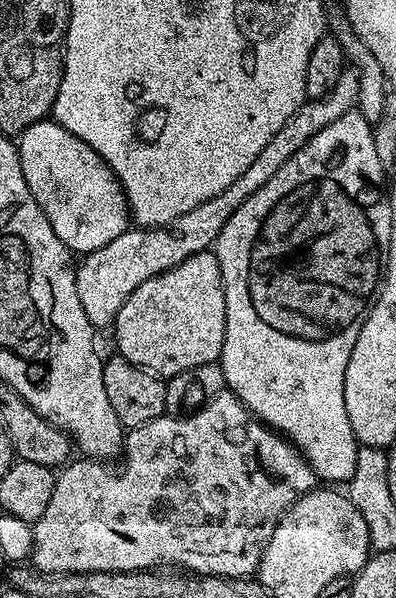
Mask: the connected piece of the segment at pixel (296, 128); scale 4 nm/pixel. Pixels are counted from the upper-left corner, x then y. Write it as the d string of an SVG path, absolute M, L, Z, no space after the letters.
M352 68L343 69L329 93L304 102L301 110L294 113L288 124L272 136L272 140L264 146L260 155L256 156L252 164L224 192L220 192L220 196L212 196L212 200L196 204L192 212L184 212L184 216L180 216L169 226L127 228L123 234L116 236L116 240L104 244L104 248L96 248L91 254L85 255L76 266L76 292L80 292L84 316L88 316L95 328L109 327L120 312L124 300L128 300L128 296L132 296L132 292L136 292L136 288L140 288L144 280L152 280L152 276L160 276L176 268L176 264L210 250L236 208L256 192L256 189L263 187L312 136L353 109L357 105L358 94L357 71Z

